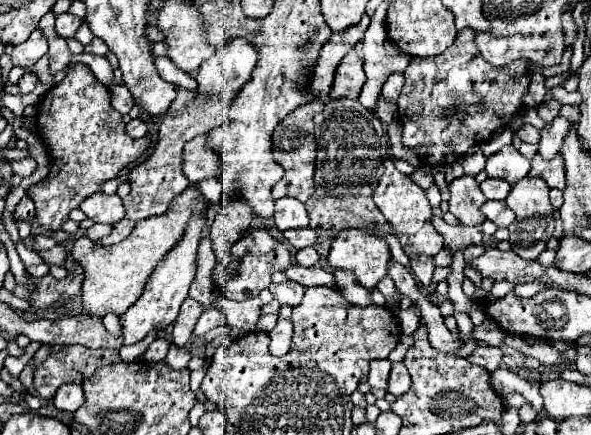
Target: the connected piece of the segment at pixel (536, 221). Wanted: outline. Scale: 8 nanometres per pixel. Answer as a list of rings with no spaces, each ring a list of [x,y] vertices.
[[[524,177],[516,185],[512,185],[506,197],[506,205],[516,215],[516,221],[508,227],[510,245],[512,245],[512,251],[522,259],[528,259],[528,261],[538,259],[538,255],[546,249],[546,243],[554,233],[554,209],[550,205],[548,193],[550,193],[550,187],[546,185],[546,181],[542,181],[540,177]]]

